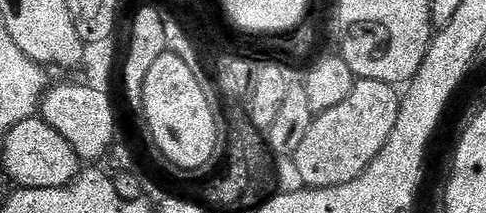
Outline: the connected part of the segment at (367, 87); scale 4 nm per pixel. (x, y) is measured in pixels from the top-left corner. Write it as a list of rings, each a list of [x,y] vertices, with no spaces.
[[[358,79],[347,101],[314,118],[303,145],[299,145],[296,155],[292,156],[291,163],[297,166],[298,177],[305,182],[302,184],[309,189],[334,187],[359,177],[387,145],[387,137],[391,137],[391,129],[395,129],[400,108],[399,91],[394,84]]]

